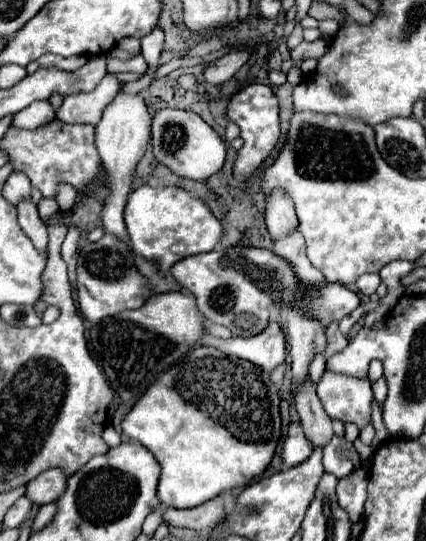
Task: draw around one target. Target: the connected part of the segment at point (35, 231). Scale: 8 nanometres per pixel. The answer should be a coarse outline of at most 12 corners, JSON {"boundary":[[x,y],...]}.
{"boundary":[[32,198],[16,204],[18,224],[38,250],[46,250],[46,224]]}

